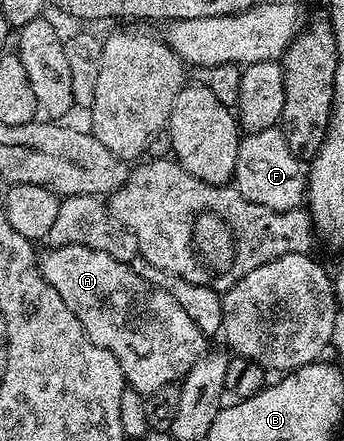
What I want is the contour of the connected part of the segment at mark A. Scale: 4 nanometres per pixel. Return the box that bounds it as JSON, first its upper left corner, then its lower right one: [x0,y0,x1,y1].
[40,243,208,397]

